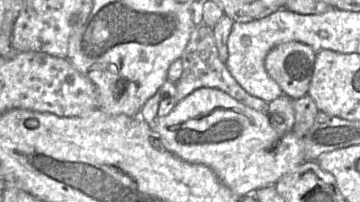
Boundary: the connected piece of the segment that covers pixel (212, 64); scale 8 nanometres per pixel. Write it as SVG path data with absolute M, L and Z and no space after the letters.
M203 22L195 24L189 42L183 51L180 60L183 65L183 72L179 80L175 83L177 101L184 99L193 91L204 88L219 89L241 104L260 113L267 114L268 103L248 94L233 78L226 65L220 60L213 29Z

